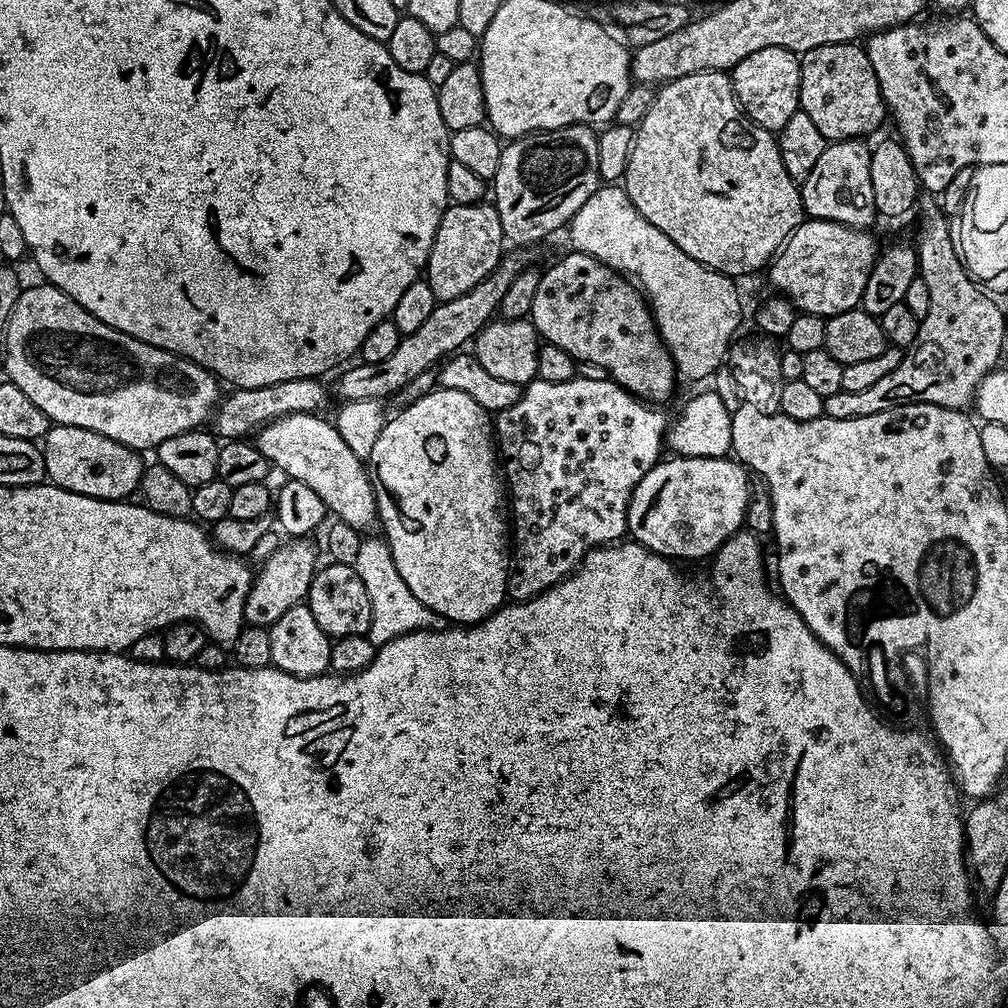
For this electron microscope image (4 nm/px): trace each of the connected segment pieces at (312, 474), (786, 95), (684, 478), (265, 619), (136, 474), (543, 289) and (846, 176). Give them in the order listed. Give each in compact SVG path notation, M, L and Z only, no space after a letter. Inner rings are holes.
M290 412L287 416L276 417L259 433L260 452L275 467L277 464L285 472L285 477L301 480L310 486L310 490L322 498L329 513L337 512L335 515L350 526L367 530L376 516L377 489L373 477L366 464L356 458L350 446L343 441L335 423L315 416L314 412Z
M770 46L766 50L758 50L758 54L742 58L742 62L738 62L738 66L731 69L730 75L732 88L736 92L736 101L740 103L744 115L752 123L776 134L782 126L786 126L786 122L790 122L790 118L794 118L800 106L800 62L797 53L778 46Z
M673 455L661 459L637 482L627 507L627 531L631 539L644 548L666 556L673 561L700 560L711 557L737 532L745 527L745 516L750 501L748 476L745 465L735 458L684 457Z
M292 538L287 542L289 544L284 544L269 554L268 561L261 566L260 573L244 600L244 616L248 624L270 626L278 618L282 618L286 610L301 603L308 595L310 582L318 567L316 548L308 538Z
M58 424L49 427L48 435L42 441L44 454L44 471L51 483L57 484L59 488L65 488L71 492L77 492L83 496L93 496L99 500L123 501L131 492L135 493L140 486L140 477L144 475L145 461L140 461L139 451L127 448L125 444L114 442L97 432L91 432L85 428L75 428Z
M572 250L569 253L569 256L562 257L553 268L546 269L540 276L530 313L537 333L547 343L560 347L576 362L585 360L588 364L605 368L608 371L605 373L633 396L648 402L666 399L676 388L678 367L668 351L667 344L660 337L645 297L638 291L635 283L629 282L615 268L588 256L585 252Z
M863 139L834 140L825 143L814 170L806 174L799 185L800 201L805 217L829 220L851 228L871 229L878 220L874 202L874 186L870 186L870 158L872 149Z

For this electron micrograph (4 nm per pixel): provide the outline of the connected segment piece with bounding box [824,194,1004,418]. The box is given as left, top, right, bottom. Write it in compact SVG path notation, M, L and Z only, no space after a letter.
M924 194L918 200L918 213L920 212L920 233L914 239L914 247L916 249L916 263L918 265L918 274L926 282L926 287L930 294L929 313L926 314L924 320L920 322L920 329L916 335L916 340L911 348L905 351L902 362L898 362L898 366L894 370L890 370L890 374L886 374L886 378L882 378L878 382L874 382L874 386L869 386L866 390L850 390L838 391L834 394L824 397L824 415L830 418L862 418L866 414L878 414L882 410L890 410L898 407L899 404L937 404L938 406L946 406L947 408L967 409L973 403L976 388L982 382L982 378L986 378L986 374L993 371L1001 363L1000 355L1004 352L1004 312L995 304L993 297L985 292L983 287L977 281L973 280L968 274L967 268L964 267L963 260L960 259L958 245L954 239L953 229L948 228L949 217L942 211L939 203L931 195Z

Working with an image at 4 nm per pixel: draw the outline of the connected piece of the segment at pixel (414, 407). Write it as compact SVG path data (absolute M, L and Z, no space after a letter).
M433 387L431 390L417 395L416 401L409 408L404 408L396 417L389 419L385 423L381 433L378 434L377 441L374 442L373 454L370 461L374 469L375 479L379 487L392 495L392 500L396 503L396 512L400 515L400 524L392 524L386 533L388 548L392 551L394 566L398 566L398 574L402 574L402 582L410 586L410 594L422 602L437 617L445 616L445 621L456 626L471 626L479 624L481 620L488 619L497 608L505 603L508 596L508 577L510 575L510 536L504 533L504 516L500 513L500 507L505 507L506 500L500 497L500 484L502 488L502 476L496 473L496 462L498 456L494 451L494 428L490 423L489 413L485 412L470 394L462 390L450 390L449 388Z

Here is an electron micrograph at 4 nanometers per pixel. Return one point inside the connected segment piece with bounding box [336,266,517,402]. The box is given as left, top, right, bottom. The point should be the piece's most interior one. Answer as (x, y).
(453, 322)

